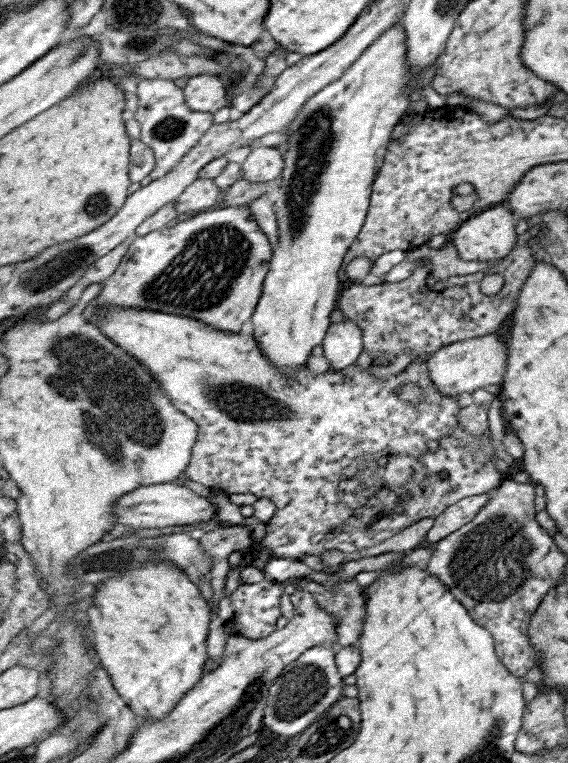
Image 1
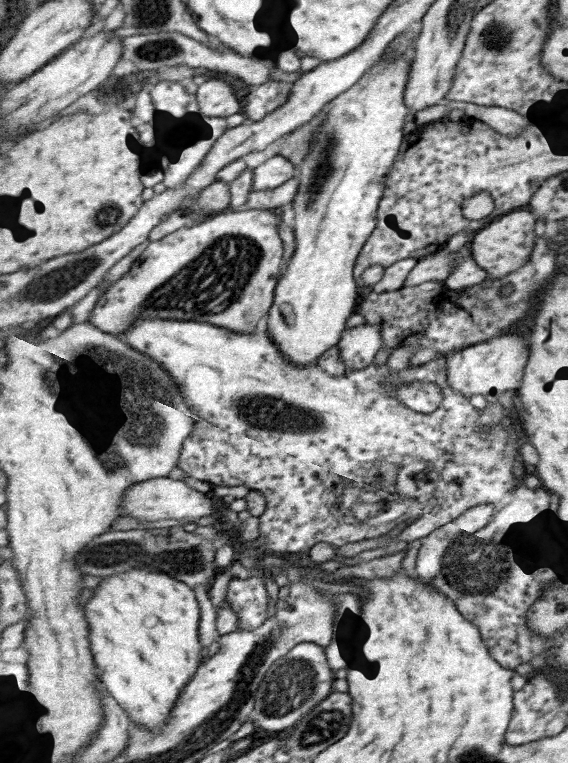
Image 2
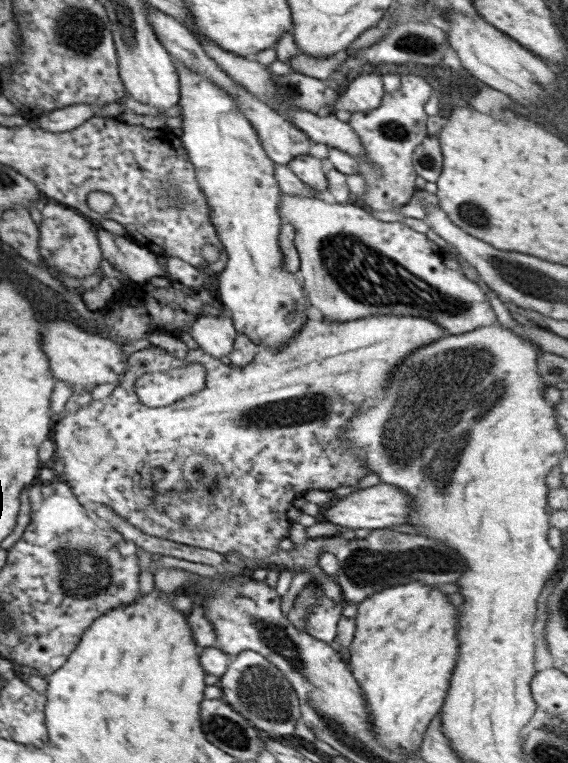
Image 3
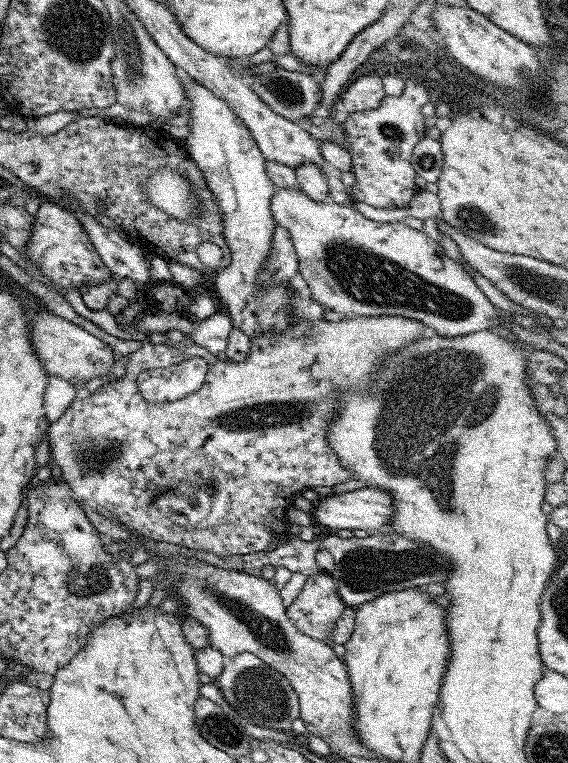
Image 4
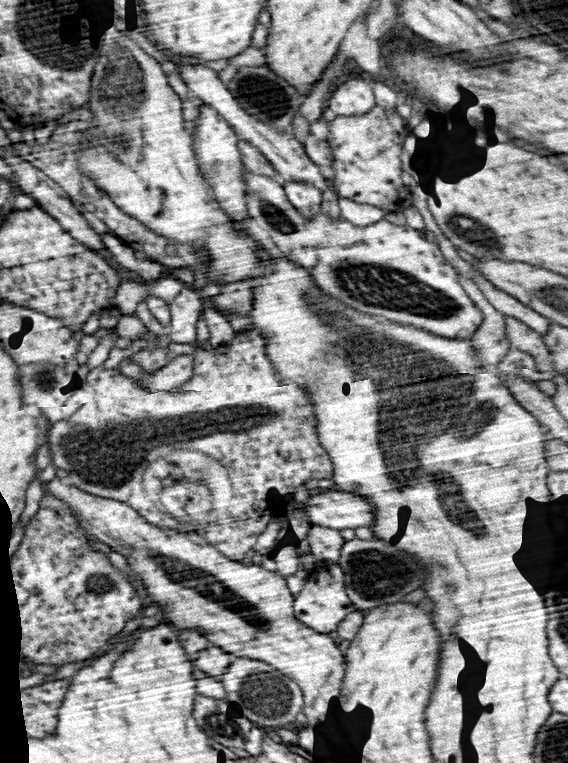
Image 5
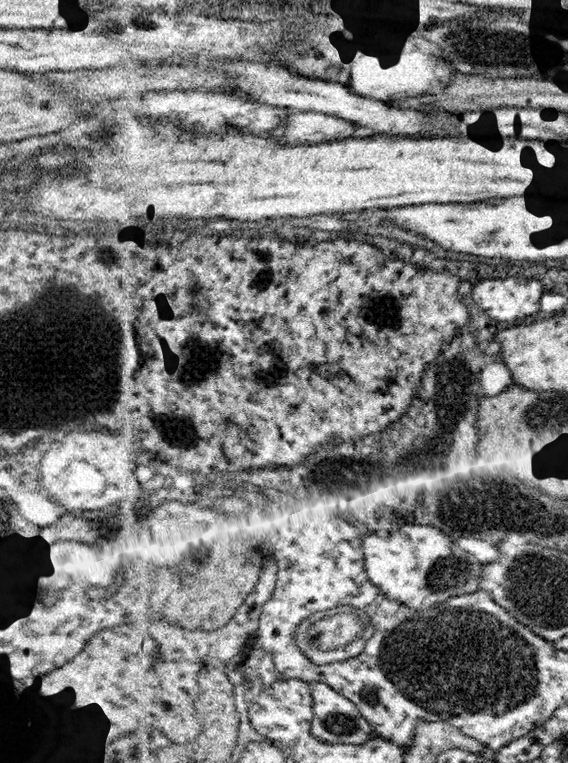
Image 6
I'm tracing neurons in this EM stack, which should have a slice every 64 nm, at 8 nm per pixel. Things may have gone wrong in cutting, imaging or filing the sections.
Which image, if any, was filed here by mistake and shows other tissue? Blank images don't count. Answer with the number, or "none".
6

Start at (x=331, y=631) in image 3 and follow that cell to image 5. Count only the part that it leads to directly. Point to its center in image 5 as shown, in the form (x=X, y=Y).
(x=321, y=604)

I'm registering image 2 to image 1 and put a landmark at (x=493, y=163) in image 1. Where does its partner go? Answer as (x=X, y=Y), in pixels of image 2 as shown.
(x=505, y=169)

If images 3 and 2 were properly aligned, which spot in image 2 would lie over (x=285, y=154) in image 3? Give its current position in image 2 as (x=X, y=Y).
(x=294, y=160)

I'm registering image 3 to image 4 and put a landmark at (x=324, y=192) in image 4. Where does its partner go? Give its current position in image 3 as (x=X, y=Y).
(x=324, y=192)

